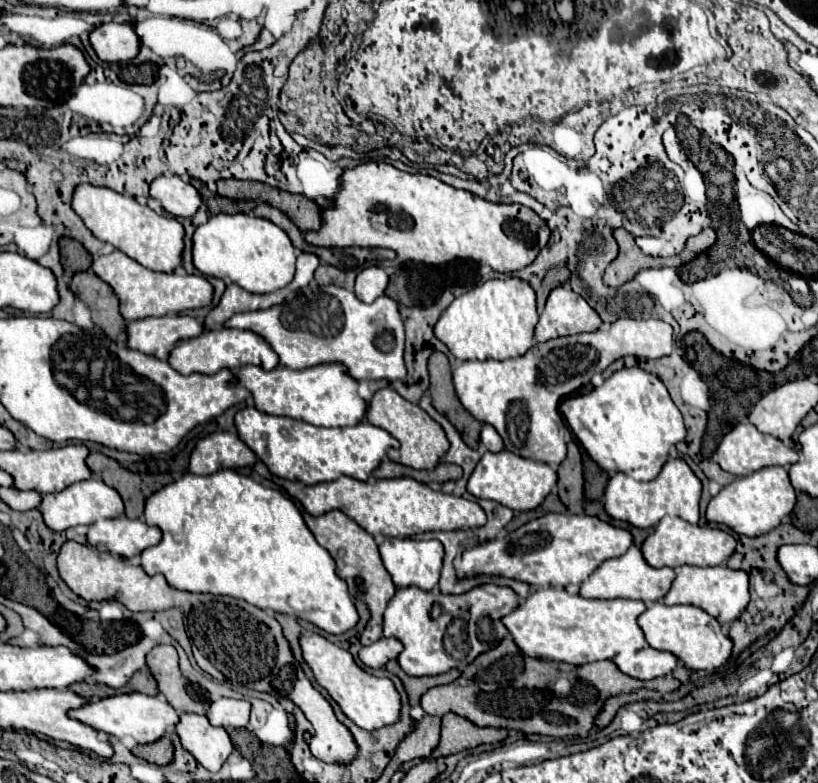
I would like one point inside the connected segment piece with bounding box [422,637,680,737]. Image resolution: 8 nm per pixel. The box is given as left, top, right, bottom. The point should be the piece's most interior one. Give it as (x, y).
(504, 688)

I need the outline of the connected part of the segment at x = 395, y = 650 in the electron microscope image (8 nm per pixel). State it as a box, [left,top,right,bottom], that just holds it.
[360,637,404,669]

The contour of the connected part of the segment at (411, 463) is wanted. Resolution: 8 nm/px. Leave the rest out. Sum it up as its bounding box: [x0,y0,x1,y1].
[366,387,450,469]

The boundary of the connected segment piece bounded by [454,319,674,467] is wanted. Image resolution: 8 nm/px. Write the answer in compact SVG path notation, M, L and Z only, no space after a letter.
M616 319L614 323L602 325L598 331L592 331L592 333L576 333L570 337L558 337L546 343L536 343L530 351L514 359L462 361L454 369L454 387L462 405L478 421L492 425L504 439L504 445L508 451L526 459L536 459L552 467L558 467L566 457L566 441L564 441L566 423L562 421L562 415L558 411L560 401L572 395L574 391L578 391L582 385L590 383L594 373L602 373L616 359L626 355L660 359L664 355L670 355L672 345L674 345L674 331L668 323L660 319Z

